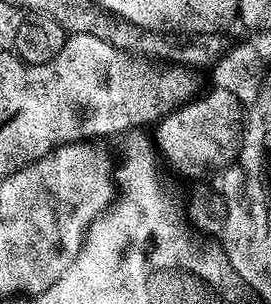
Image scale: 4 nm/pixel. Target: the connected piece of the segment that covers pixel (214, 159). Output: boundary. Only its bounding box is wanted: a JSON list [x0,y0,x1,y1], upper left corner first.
[157,87,244,179]

